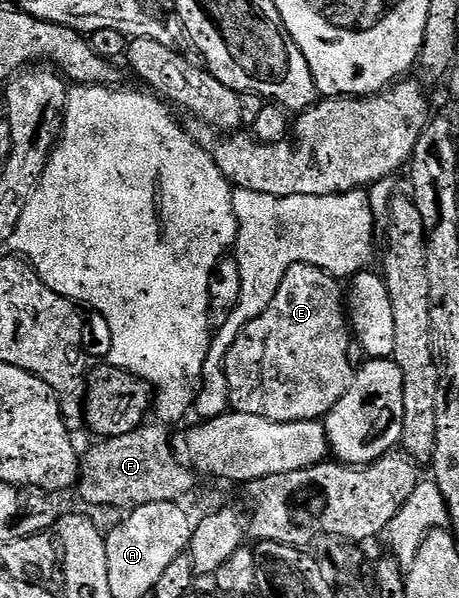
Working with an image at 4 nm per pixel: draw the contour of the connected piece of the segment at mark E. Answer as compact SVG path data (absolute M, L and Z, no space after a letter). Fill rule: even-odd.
M303 263L292 265L292 269L288 269L288 273L284 273L284 281L280 281L280 285L276 289L276 297L272 297L272 305L268 305L268 309L264 309L264 313L260 313L260 317L256 317L251 323L244 325L240 337L236 337L232 349L228 349L226 376L228 377L230 405L233 410L240 413L252 413L252 417L264 417L268 421L276 421L277 423L312 421L313 419L325 420L327 413L336 405L336 401L340 401L340 397L344 397L344 393L350 387L351 379L356 374L356 371L348 363L348 345L352 340L352 330L347 304L344 302L344 287L343 289L342 287L343 284L334 276L312 265L304 265Z

